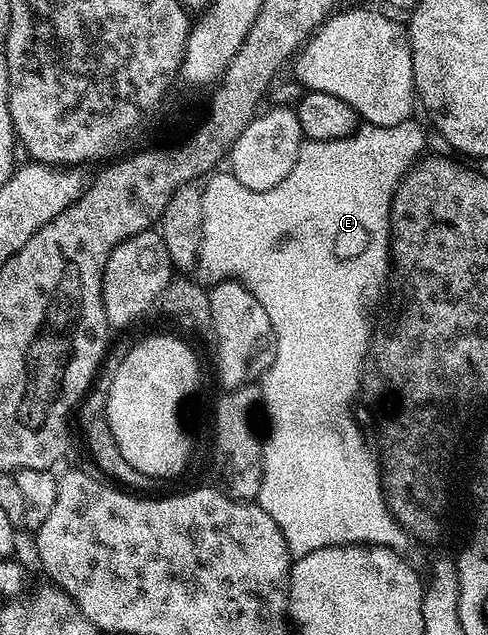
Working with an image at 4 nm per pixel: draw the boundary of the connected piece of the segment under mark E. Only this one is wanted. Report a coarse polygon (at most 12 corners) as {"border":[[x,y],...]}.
{"border":[[407,120],[201,187],[197,277],[272,320],[256,502],[405,551],[347,406]]}

